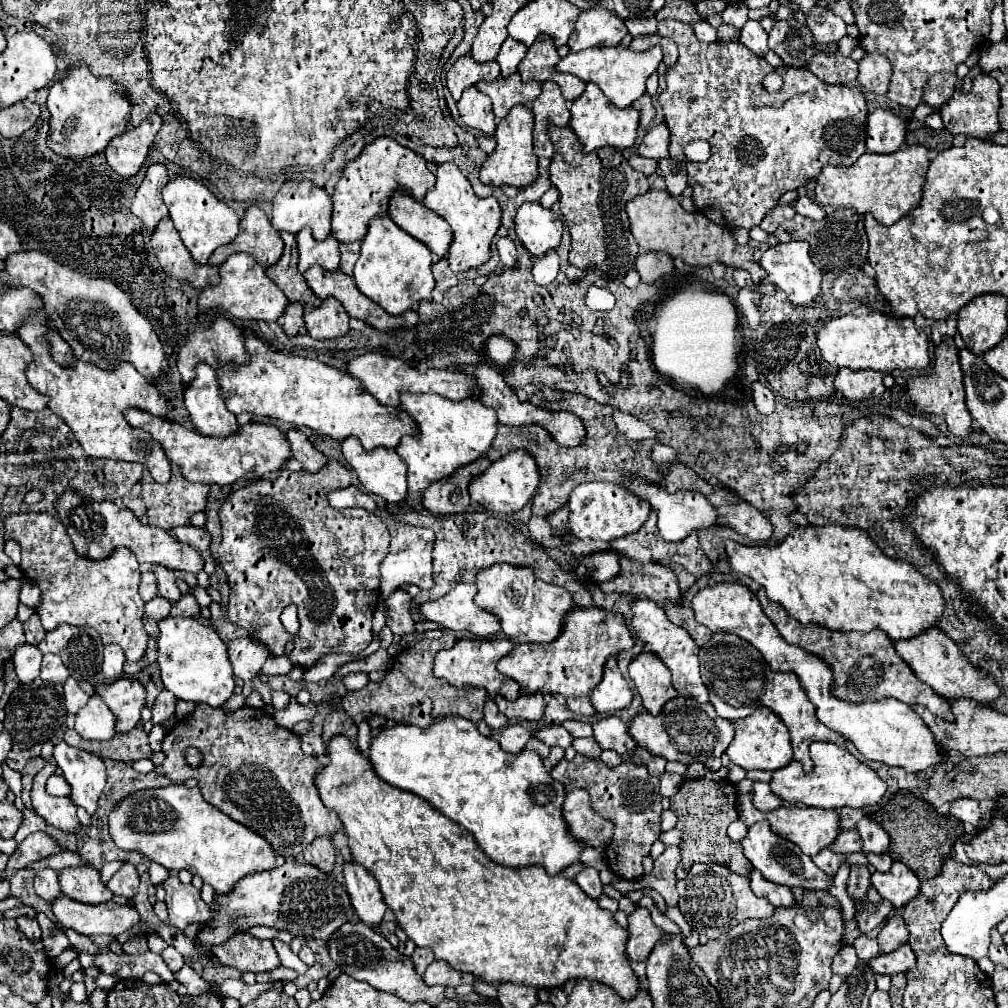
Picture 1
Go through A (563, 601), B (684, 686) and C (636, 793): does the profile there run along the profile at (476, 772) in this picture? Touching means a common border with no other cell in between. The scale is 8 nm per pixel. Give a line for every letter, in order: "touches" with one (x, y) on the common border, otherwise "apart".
A: apart
B: apart
C: touches (558, 781)

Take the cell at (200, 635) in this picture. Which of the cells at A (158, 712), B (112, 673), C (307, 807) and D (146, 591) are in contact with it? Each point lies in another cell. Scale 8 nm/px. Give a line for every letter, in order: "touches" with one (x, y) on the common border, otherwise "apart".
A: touches (171, 692)
B: apart
C: touches (208, 705)
D: apart

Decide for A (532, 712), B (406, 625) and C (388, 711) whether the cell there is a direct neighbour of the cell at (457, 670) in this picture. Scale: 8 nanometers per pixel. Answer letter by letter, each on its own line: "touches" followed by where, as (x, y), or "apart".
A: touches (507, 697)
B: apart
C: touches (450, 683)

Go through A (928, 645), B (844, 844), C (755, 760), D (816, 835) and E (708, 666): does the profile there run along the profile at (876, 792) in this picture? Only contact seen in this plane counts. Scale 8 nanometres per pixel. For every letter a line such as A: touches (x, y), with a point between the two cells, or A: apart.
A: apart
B: apart
C: touches (783, 766)
D: touches (816, 807)
E: touches (809, 754)

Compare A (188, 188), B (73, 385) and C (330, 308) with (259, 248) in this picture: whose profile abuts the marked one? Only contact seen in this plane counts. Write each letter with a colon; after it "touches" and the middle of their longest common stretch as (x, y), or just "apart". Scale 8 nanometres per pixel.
A: touches (226, 243)
B: apart
C: apart

